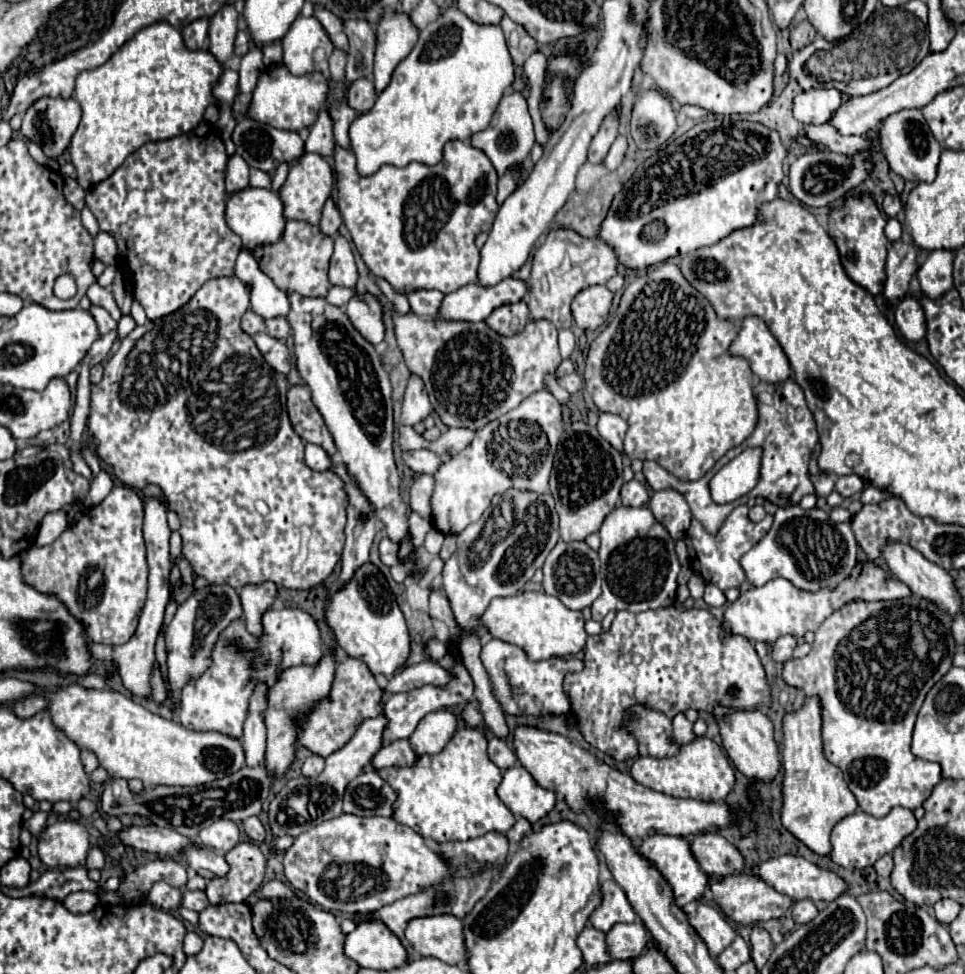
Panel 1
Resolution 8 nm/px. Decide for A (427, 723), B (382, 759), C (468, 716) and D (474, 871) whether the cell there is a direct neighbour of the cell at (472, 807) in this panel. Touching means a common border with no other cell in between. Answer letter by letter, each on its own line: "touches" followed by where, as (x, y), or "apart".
A: touches (442, 749)
B: touches (399, 766)
C: touches (473, 727)
D: touches (471, 838)

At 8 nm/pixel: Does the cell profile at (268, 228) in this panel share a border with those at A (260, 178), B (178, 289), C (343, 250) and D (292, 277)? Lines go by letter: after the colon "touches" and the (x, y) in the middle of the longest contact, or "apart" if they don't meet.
A: touches (259, 187)
B: touches (227, 223)
C: apart
D: touches (273, 242)

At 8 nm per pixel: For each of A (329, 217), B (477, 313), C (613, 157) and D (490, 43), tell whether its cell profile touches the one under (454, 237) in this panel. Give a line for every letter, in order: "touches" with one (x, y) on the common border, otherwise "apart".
A: touches (340, 212)
B: touches (460, 287)
C: apart
D: touches (408, 163)

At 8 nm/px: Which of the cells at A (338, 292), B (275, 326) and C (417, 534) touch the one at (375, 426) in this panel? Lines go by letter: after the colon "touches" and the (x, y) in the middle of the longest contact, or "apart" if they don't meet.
A: touches (331, 303)
B: touches (289, 325)
C: touches (408, 529)

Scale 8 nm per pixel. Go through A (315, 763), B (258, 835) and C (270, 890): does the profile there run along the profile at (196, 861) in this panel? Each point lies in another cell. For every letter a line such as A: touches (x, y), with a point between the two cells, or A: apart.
A: apart
B: apart
C: apart

